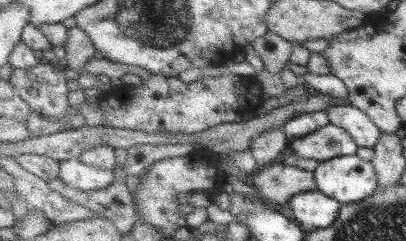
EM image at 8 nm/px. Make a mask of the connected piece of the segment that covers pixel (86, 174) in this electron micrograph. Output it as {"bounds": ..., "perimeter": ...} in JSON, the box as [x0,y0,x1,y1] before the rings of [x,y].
{"bounds":[60,158,116,191],"perimeter":[[[79,158],[64,160],[60,163],[60,177],[67,185],[76,191],[100,191],[116,183],[115,169],[88,165]]]}

